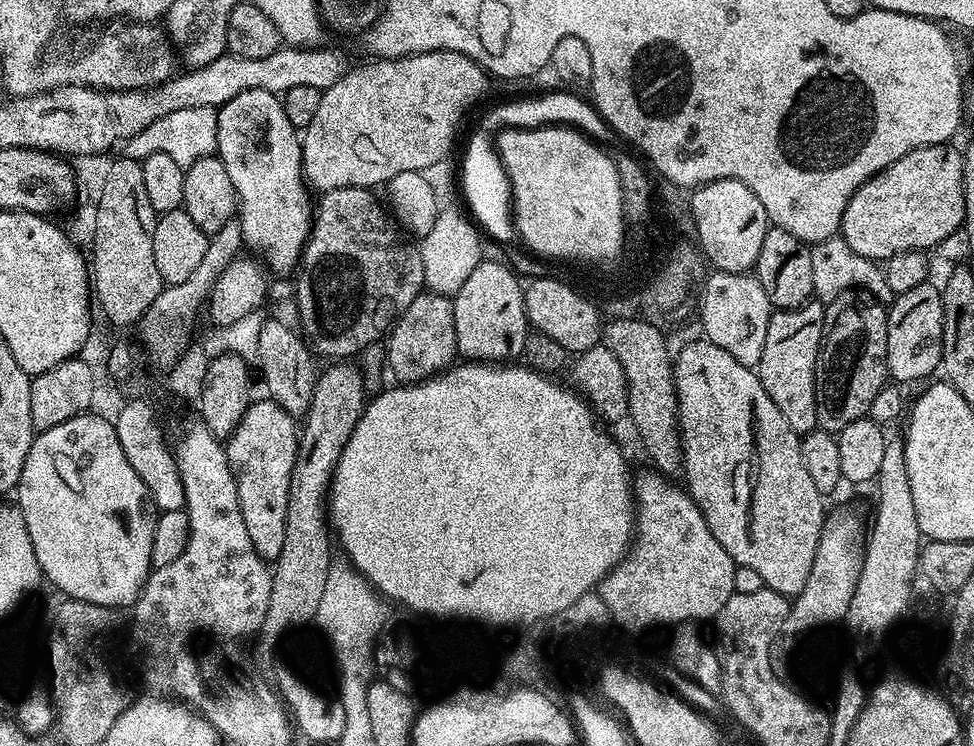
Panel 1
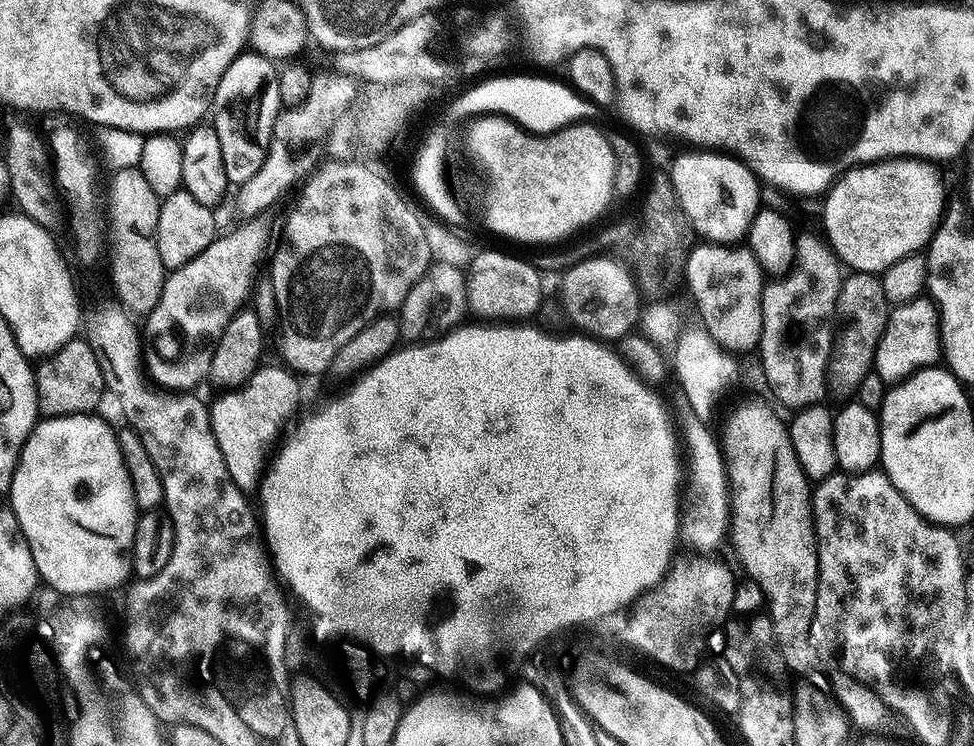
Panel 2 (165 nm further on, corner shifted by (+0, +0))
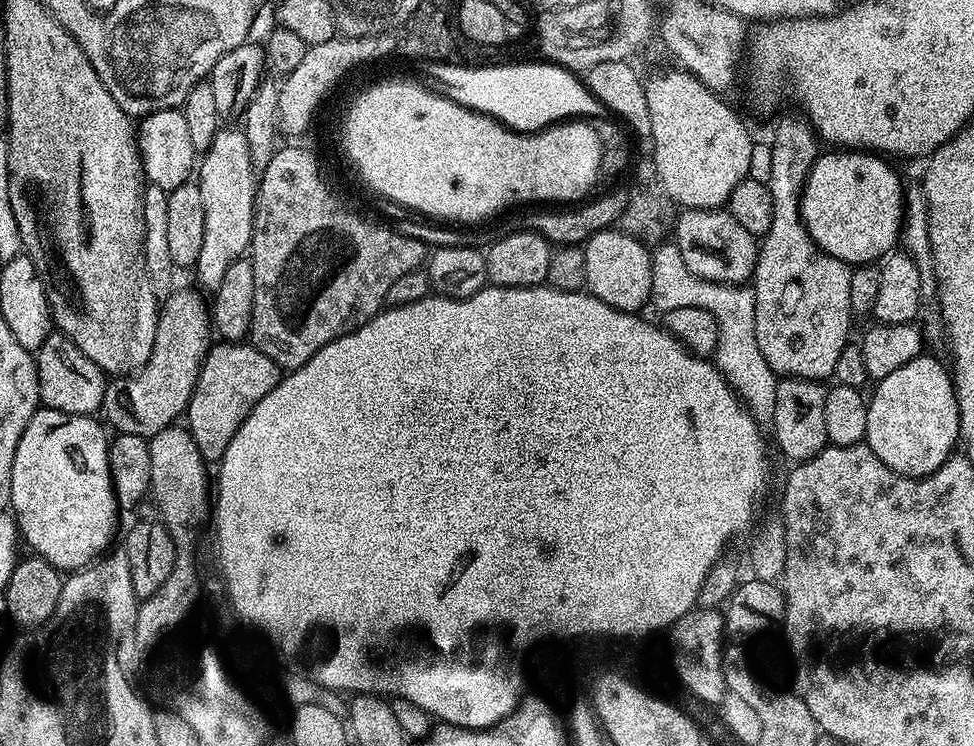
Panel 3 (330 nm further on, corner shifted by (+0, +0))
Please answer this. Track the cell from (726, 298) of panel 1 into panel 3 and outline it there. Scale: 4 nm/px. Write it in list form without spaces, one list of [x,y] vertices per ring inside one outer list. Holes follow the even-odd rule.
[[[689,208],[681,211],[676,218],[674,243],[676,249],[682,254],[682,262],[686,262],[686,266],[698,278],[713,280],[716,284],[734,284],[737,286],[747,285],[752,279],[752,272],[756,268],[757,237],[752,236],[750,230],[745,230],[727,210]]]

